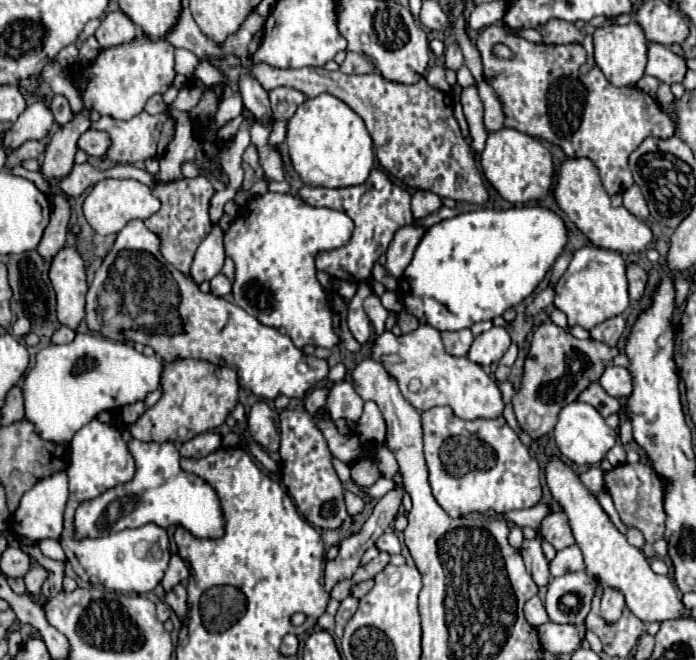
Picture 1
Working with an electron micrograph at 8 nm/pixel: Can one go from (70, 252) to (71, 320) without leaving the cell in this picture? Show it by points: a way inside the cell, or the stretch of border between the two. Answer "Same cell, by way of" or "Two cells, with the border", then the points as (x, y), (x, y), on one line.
Same cell, by way of (73, 318)

